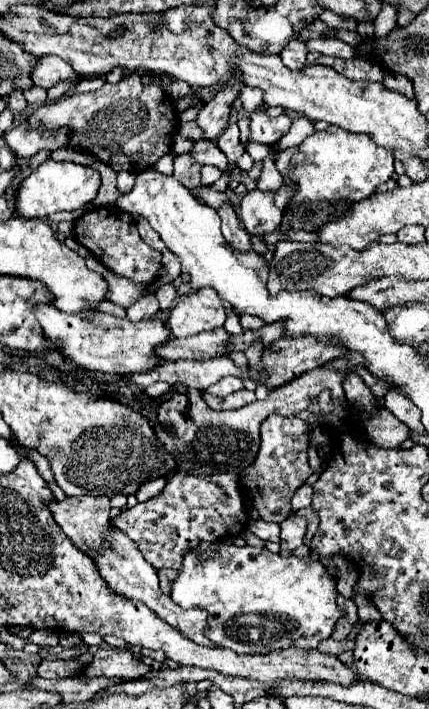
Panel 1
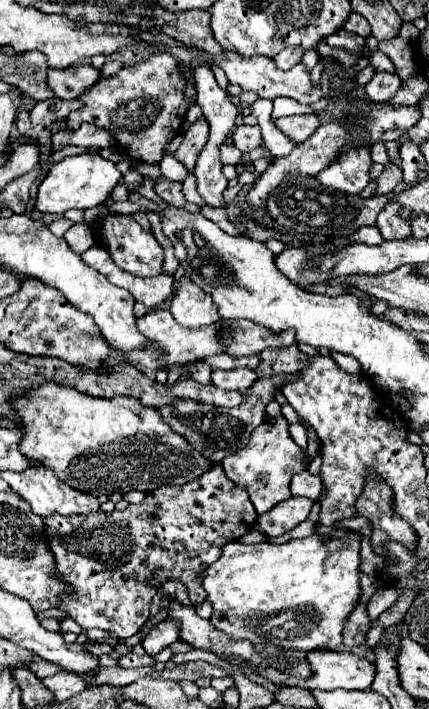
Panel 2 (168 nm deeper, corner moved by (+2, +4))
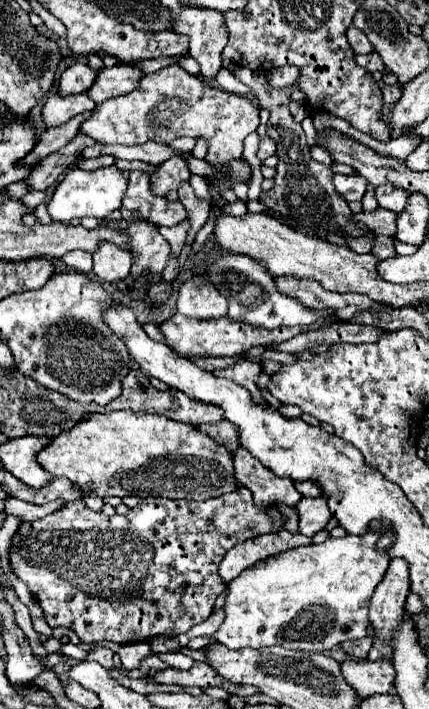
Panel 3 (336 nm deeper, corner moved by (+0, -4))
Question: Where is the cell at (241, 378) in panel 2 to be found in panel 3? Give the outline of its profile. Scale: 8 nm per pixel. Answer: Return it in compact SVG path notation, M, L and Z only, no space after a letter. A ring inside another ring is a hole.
M242 361L230 369L224 369L224 371L216 371L214 375L222 375L238 385L242 385L254 399L254 403L258 405L264 405L264 407L270 407L268 401L262 397L260 389L256 387L256 381L258 381L258 375L260 375L260 365L256 361Z

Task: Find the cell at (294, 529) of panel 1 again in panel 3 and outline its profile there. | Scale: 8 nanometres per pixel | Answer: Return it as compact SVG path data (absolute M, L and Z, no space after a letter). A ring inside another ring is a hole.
M302 497L300 503L294 509L298 513L298 533L308 535L308 537L312 537L314 533L322 531L324 525L332 517L324 497L316 497L316 499Z

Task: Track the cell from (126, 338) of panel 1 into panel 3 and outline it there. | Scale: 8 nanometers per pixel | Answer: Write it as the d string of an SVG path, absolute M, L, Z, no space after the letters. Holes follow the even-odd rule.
M176 313L174 317L170 317L168 321L164 321L160 325L160 333L164 335L164 339L168 341L168 345L182 357L224 357L224 355L240 355L246 353L252 347L258 345L268 345L268 343L276 343L276 341L286 341L292 339L298 333L304 333L308 329L316 329L316 327L280 327L280 329L272 329L272 331L264 331L258 327L248 327L246 323L232 323L232 319L228 319L226 315L214 321L200 321L200 319L184 319L184 315Z

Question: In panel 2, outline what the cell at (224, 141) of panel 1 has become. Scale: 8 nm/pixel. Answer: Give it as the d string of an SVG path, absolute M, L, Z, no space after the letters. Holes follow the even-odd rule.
M238 125L232 133L232 145L236 145L240 151L252 151L262 145L262 135L260 127L248 127L248 125Z

